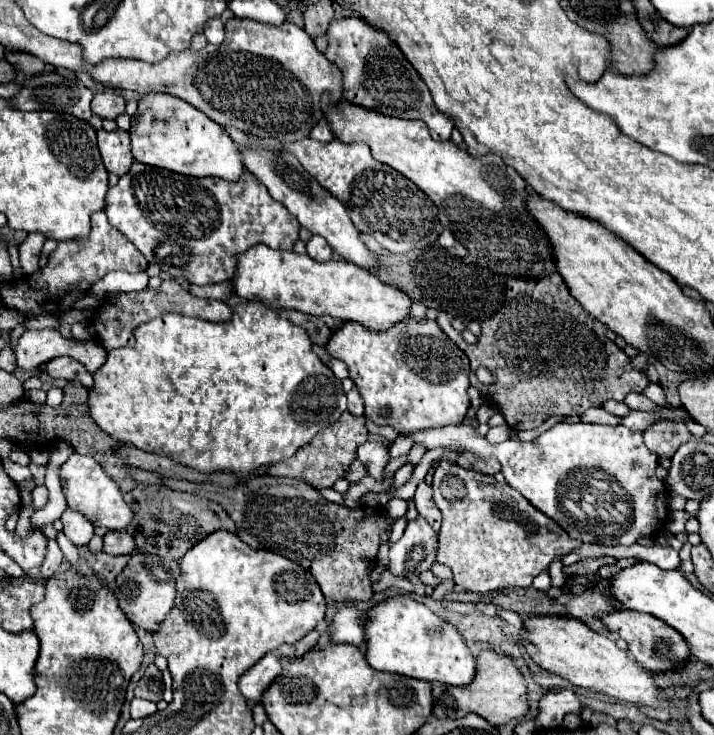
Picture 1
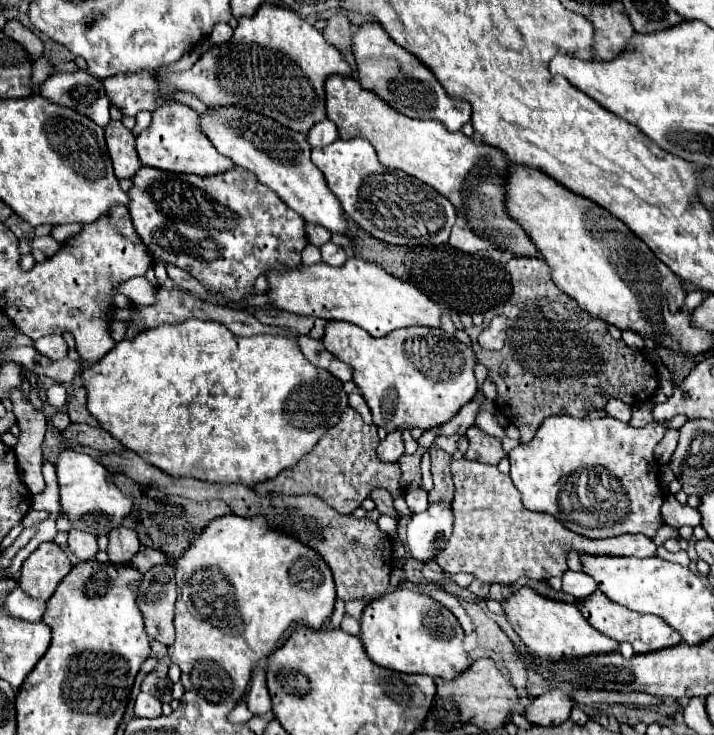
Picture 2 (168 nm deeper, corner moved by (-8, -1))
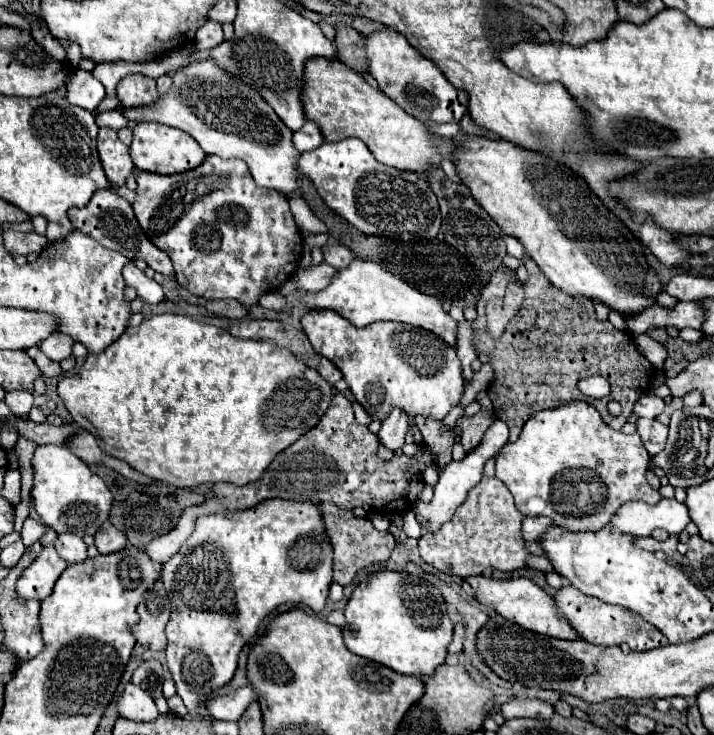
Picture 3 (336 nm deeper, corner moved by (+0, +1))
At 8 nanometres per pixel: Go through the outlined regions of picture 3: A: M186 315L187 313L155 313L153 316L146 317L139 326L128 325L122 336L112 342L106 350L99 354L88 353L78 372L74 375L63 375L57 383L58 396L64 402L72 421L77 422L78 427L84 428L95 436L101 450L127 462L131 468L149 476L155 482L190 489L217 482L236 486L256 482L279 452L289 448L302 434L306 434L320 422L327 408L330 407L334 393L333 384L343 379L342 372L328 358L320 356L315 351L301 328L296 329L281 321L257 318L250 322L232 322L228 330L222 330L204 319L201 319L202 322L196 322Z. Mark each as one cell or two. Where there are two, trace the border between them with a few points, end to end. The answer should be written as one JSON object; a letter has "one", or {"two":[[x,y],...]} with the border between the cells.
{"A":{"two":[[228,329],[234,336],[242,339],[270,339],[278,347],[285,347],[332,385]]}}

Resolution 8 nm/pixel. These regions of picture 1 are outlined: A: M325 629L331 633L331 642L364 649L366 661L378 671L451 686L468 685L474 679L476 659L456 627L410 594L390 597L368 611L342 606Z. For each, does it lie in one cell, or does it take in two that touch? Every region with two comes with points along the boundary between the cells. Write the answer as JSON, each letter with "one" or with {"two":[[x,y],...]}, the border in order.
{"A":{"two":[[367,611],[364,623],[364,648]]}}

